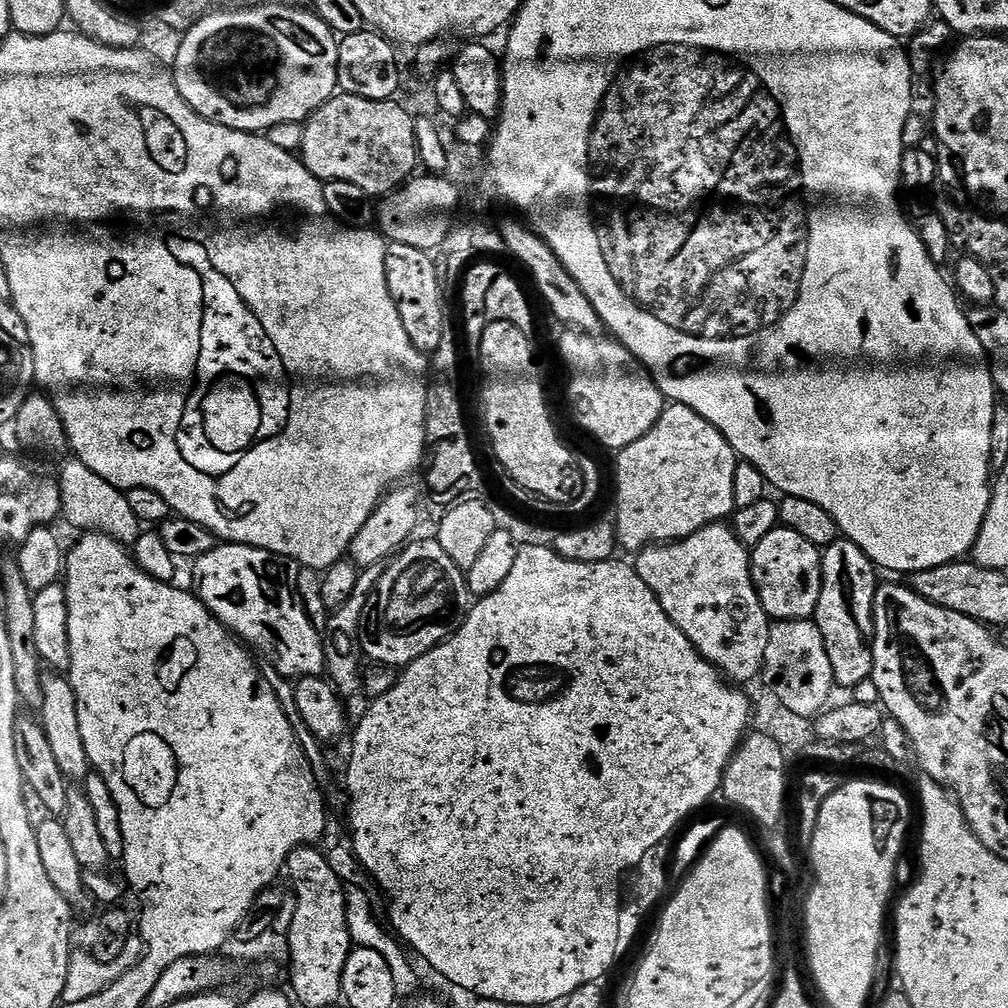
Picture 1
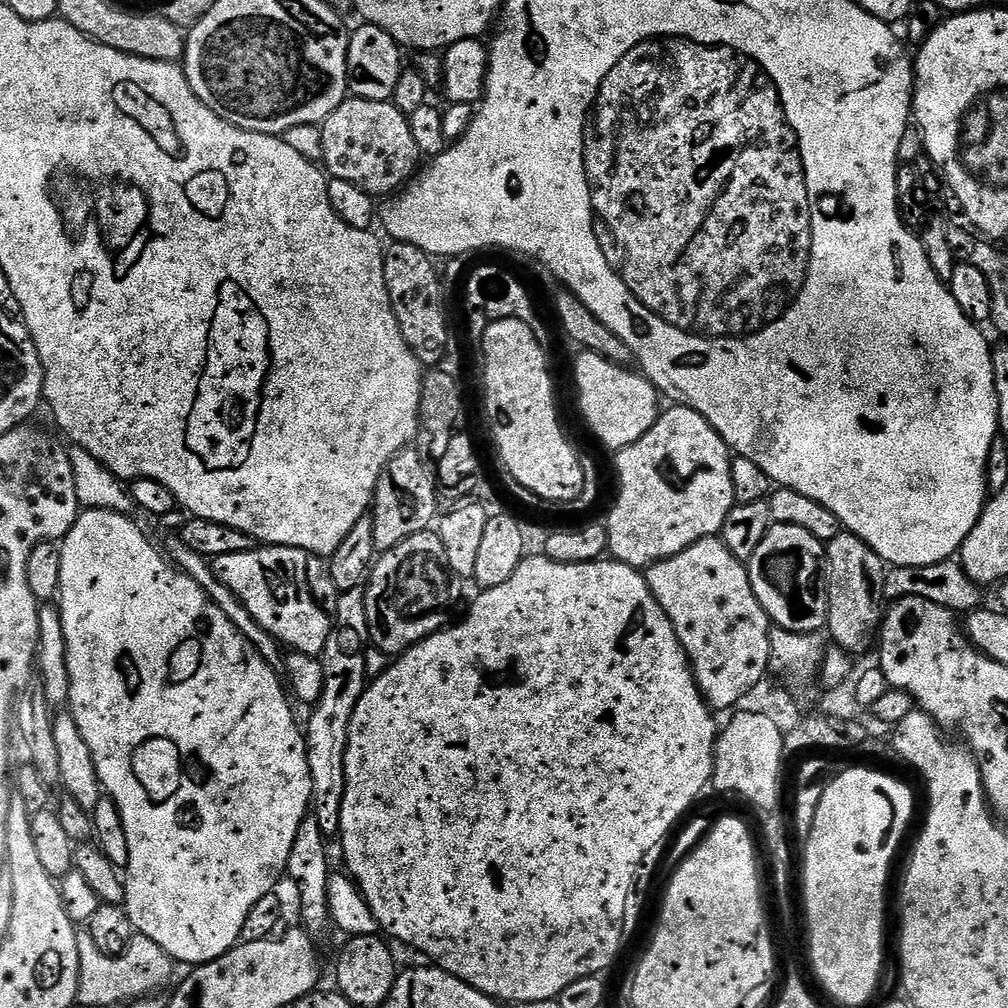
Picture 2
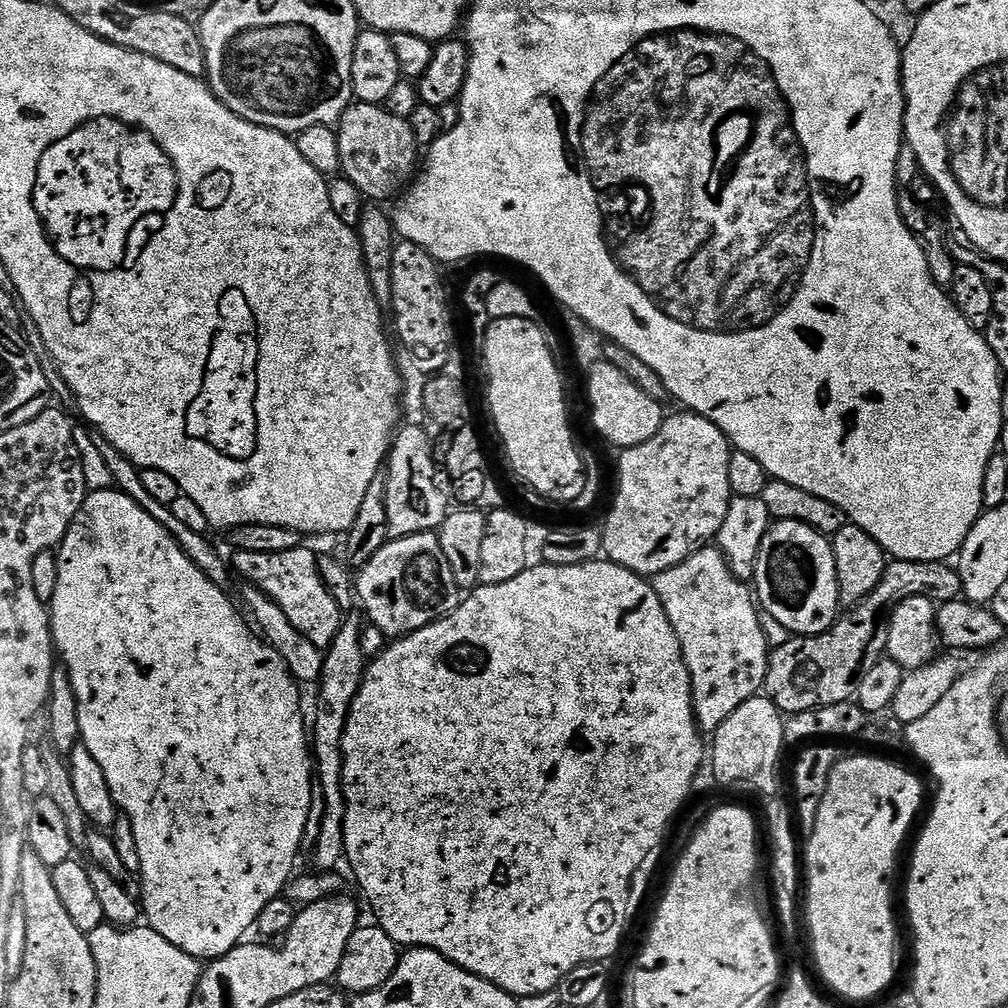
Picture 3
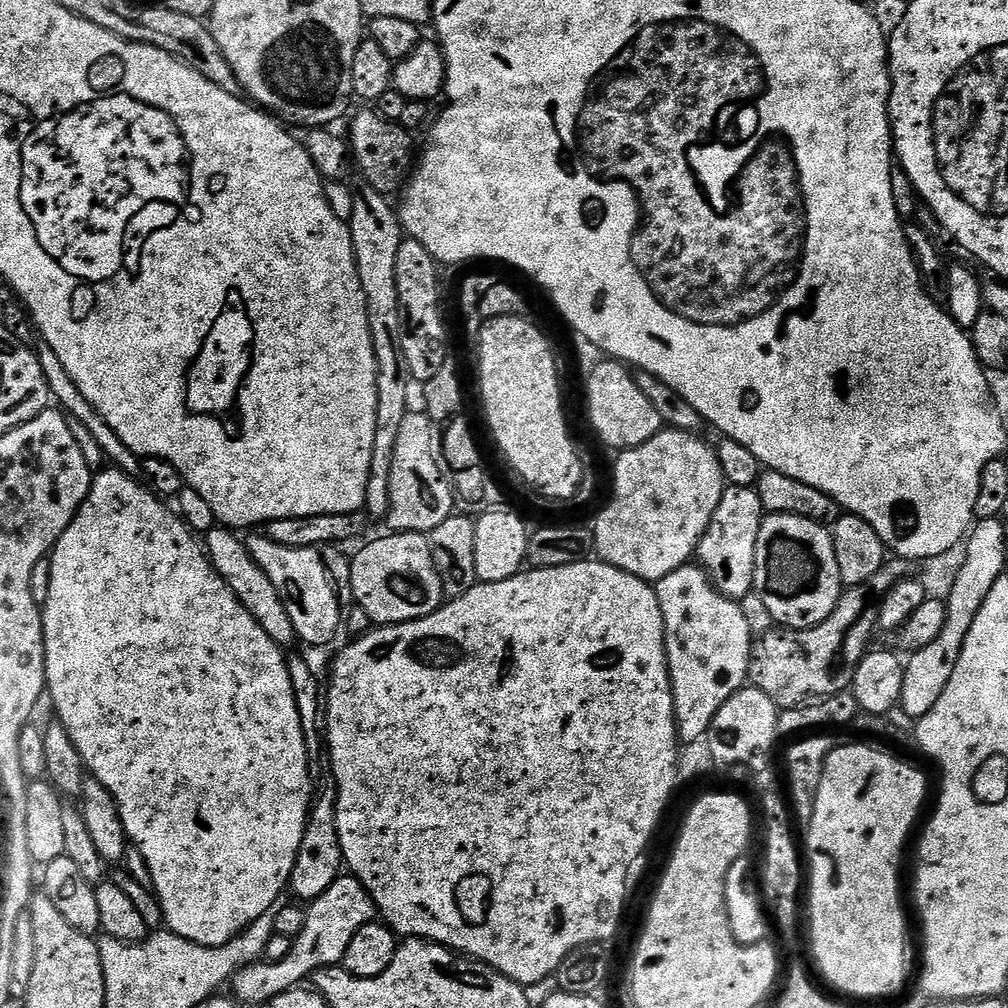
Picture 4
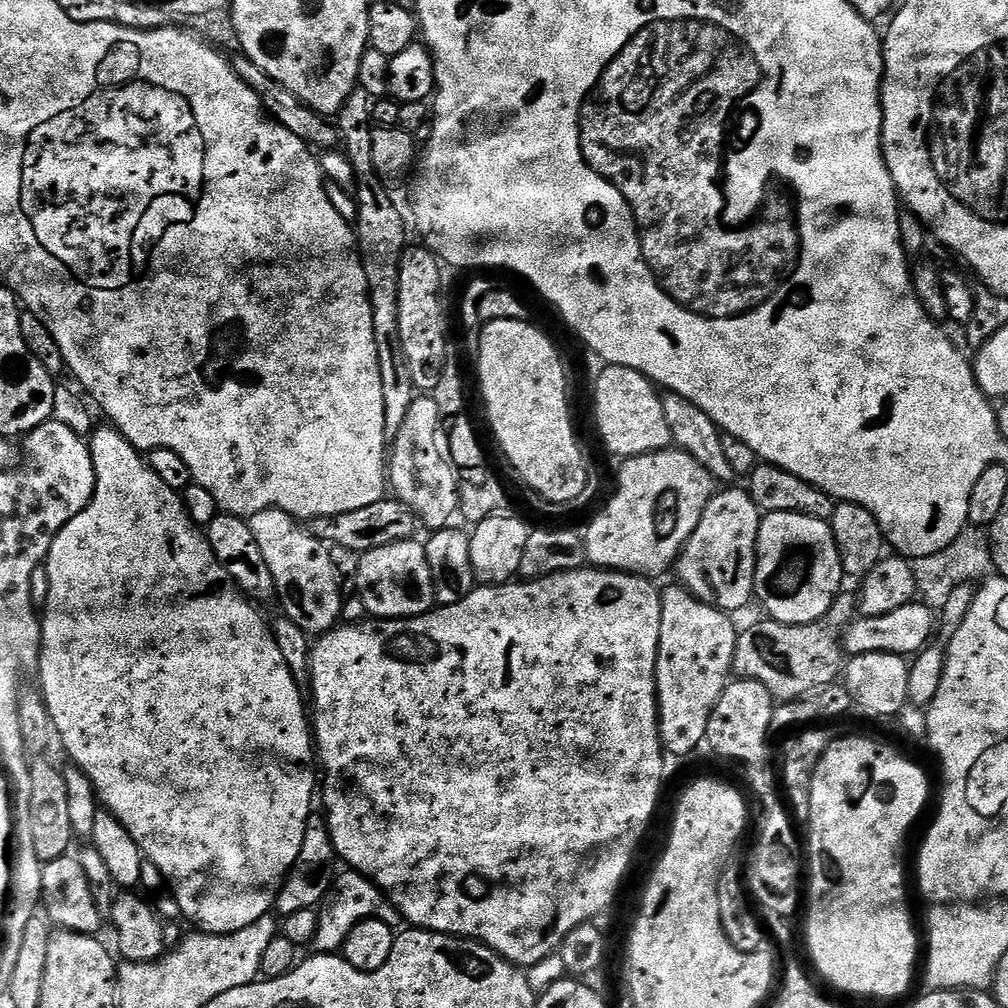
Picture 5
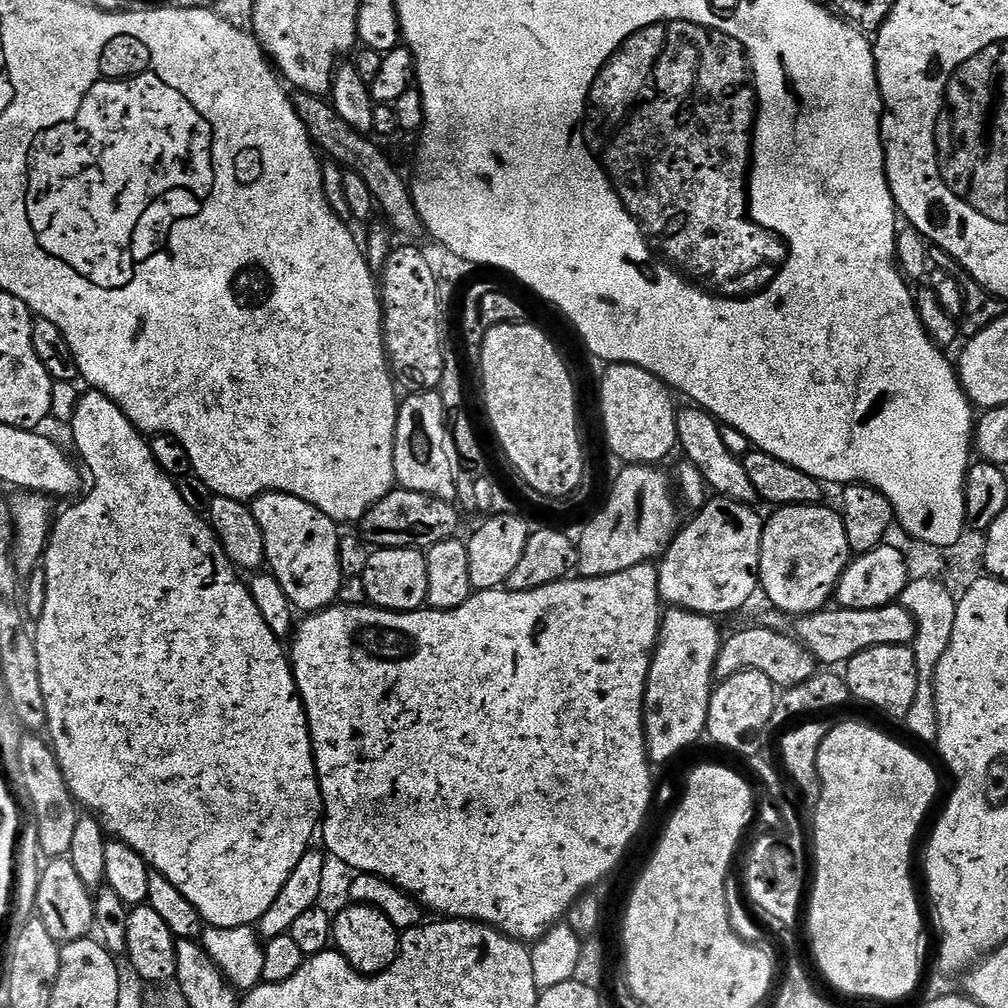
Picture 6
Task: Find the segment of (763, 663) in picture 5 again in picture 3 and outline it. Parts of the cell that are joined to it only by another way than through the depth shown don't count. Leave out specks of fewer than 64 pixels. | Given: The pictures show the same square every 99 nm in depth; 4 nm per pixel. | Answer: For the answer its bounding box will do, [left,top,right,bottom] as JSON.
[763,559,954,714]

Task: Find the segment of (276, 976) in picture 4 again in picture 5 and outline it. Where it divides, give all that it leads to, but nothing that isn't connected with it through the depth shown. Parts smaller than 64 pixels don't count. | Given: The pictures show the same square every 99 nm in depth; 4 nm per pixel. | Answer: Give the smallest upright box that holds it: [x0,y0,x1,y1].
[314,870,405,954]

